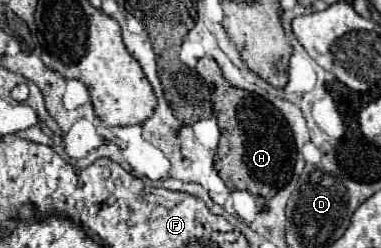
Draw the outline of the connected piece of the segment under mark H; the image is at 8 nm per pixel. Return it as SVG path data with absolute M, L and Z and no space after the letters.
M220 80L214 90L214 110L218 114L220 144L214 168L230 190L248 190L254 196L272 198L292 178L296 146L280 110L258 94L230 86Z

